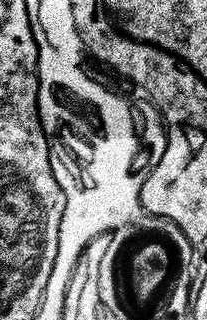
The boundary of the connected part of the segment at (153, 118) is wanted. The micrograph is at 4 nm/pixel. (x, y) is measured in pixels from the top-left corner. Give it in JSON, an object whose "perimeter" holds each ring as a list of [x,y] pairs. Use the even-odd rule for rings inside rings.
{"perimeter":[[[39,27],[38,33],[35,35],[35,44],[39,46],[39,61],[37,70],[39,73],[39,120],[43,123],[43,131],[47,135],[47,148],[49,149],[49,157],[51,158],[51,168],[53,169],[53,177],[57,177],[57,185],[61,185],[61,189],[65,193],[65,213],[61,213],[61,233],[57,233],[57,261],[53,261],[53,273],[59,277],[63,275],[65,281],[73,281],[76,278],[75,266],[77,268],[81,263],[81,256],[87,246],[101,234],[107,232],[118,232],[118,227],[130,228],[134,220],[139,218],[139,187],[145,185],[145,177],[147,172],[152,171],[157,161],[161,161],[161,153],[165,153],[165,145],[167,144],[167,132],[163,126],[163,120],[154,103],[144,101],[134,107],[131,103],[121,103],[121,99],[117,92],[106,91],[99,83],[91,83],[91,79],[87,75],[83,75],[83,58],[85,59],[83,41],[79,35],[67,35],[67,47],[47,47],[47,43],[43,43],[43,27]]]}

